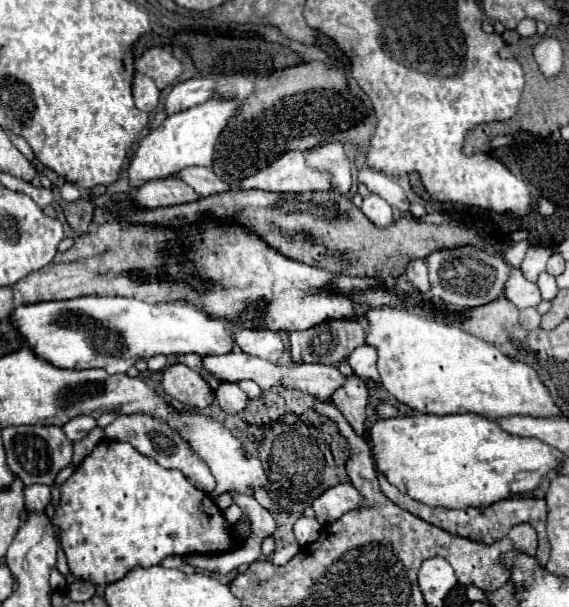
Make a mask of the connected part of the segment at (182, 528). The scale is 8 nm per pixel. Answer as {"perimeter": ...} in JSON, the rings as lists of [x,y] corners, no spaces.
{"perimeter":[[[103,440],[85,460],[81,466],[75,468],[75,472],[71,474],[71,478],[61,486],[61,502],[57,508],[57,516],[59,516],[59,532],[61,532],[61,544],[69,562],[69,570],[73,576],[83,578],[87,582],[93,584],[111,584],[121,580],[123,576],[127,576],[131,570],[135,568],[149,568],[159,564],[163,558],[167,556],[189,556],[189,554],[223,554],[235,548],[235,536],[233,532],[225,526],[223,514],[219,512],[219,508],[213,504],[211,496],[201,492],[199,488],[195,488],[181,472],[177,470],[165,470],[161,468],[157,462],[149,460],[147,456],[139,454],[131,444],[125,442],[113,442],[113,440]]]}

